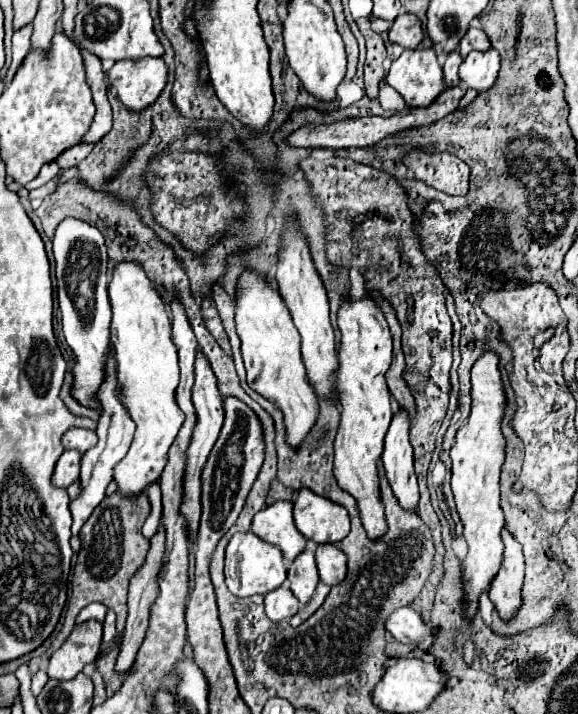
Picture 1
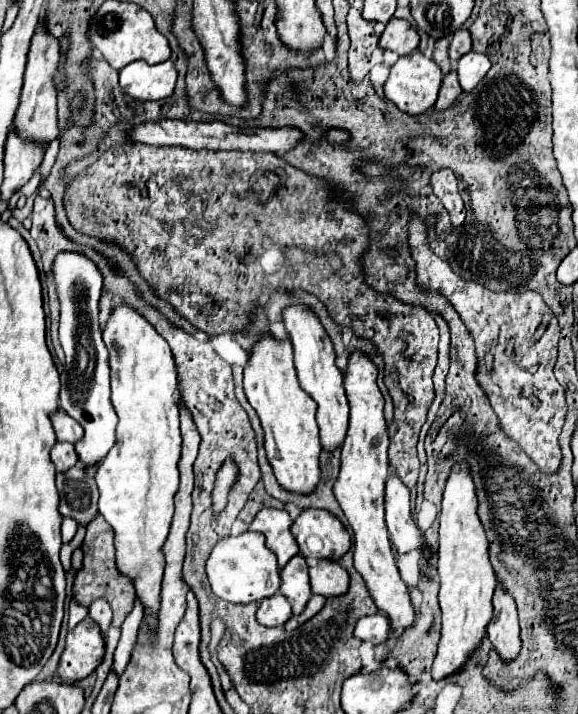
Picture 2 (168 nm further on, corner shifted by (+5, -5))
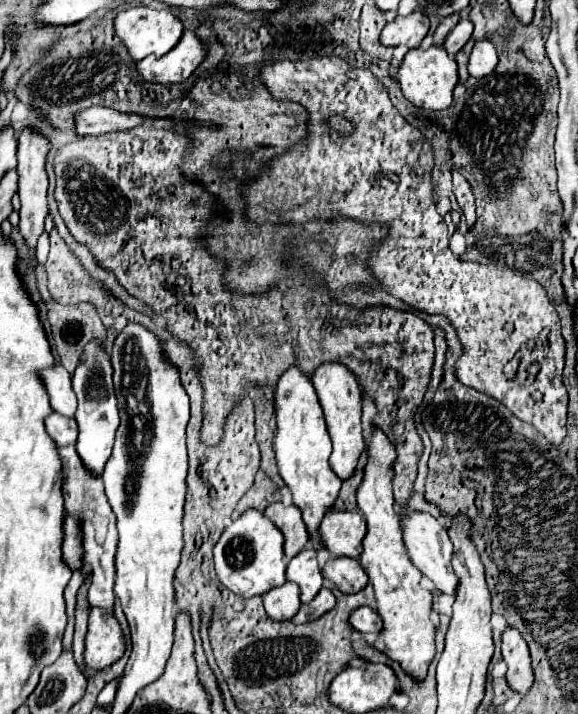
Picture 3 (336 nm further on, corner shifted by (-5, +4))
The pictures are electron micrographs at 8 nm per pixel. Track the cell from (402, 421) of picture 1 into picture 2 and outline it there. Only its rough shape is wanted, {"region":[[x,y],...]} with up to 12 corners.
{"region":[[386,481],[386,527],[398,555],[434,549],[410,515],[410,491]]}

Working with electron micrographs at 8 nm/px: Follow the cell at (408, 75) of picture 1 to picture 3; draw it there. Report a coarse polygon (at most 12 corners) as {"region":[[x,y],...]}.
{"region":[[438,46],[408,50],[398,70],[404,98],[450,106],[456,60]]}

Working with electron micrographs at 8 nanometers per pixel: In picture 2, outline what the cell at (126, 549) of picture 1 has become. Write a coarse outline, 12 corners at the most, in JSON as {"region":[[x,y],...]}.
{"region":[[104,517],[86,527],[84,567],[74,579],[82,605],[104,597],[112,625],[134,607],[132,581],[114,561],[114,533]]}

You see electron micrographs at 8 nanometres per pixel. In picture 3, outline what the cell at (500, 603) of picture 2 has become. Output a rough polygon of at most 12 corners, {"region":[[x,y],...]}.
{"region":[[518,628],[502,632],[502,658],[510,688],[532,684],[530,652]]}

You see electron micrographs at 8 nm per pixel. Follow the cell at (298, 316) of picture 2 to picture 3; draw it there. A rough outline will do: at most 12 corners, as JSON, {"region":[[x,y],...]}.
{"region":[[338,362],[312,384],[334,444],[330,466],[346,480],[364,450],[360,386]]}

